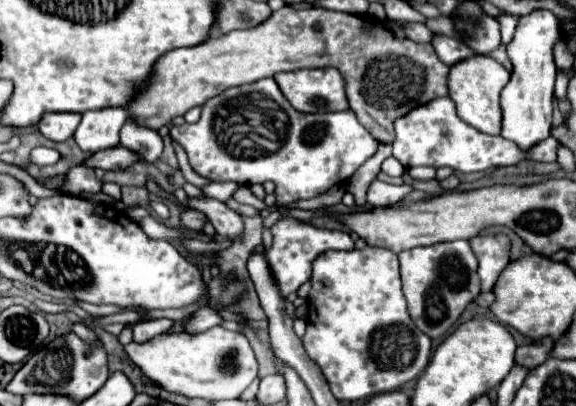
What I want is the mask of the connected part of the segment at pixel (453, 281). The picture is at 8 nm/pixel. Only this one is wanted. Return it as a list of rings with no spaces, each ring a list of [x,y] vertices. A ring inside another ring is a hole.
[[[466,240],[442,242],[426,248],[412,248],[398,254],[402,272],[402,292],[408,302],[408,314],[416,328],[426,336],[442,338],[456,324],[464,308],[480,294],[476,260]]]

